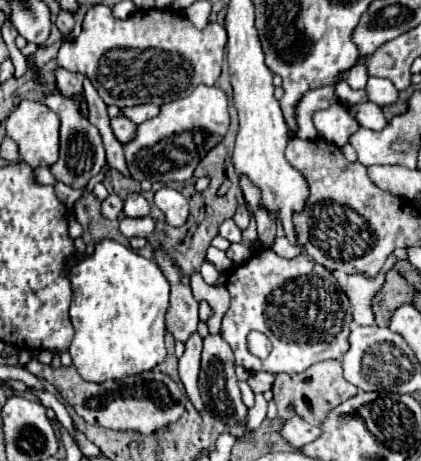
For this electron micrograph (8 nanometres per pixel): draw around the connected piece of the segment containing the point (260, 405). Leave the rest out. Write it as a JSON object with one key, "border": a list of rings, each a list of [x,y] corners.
{"border":[[[257,395],[257,397],[255,397],[255,407],[247,413],[245,429],[247,429],[247,431],[257,429],[257,427],[263,423],[265,415],[267,415],[267,401],[265,401],[265,397],[263,397],[263,395]]]}

